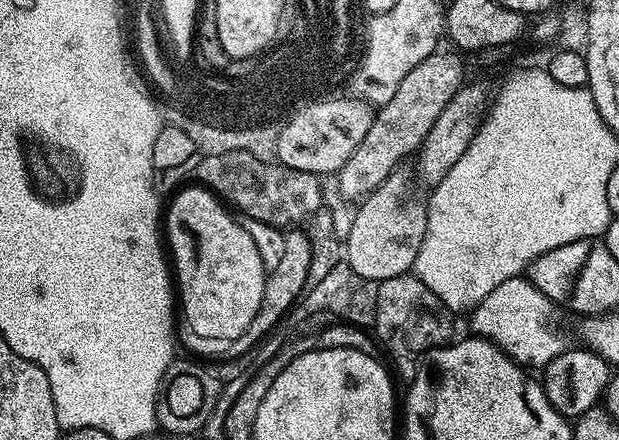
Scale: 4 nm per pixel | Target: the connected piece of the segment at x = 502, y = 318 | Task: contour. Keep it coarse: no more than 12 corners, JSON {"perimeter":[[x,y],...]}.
{"perimeter":[[526,276],[470,310],[472,334],[542,370],[569,348],[557,307]]}

